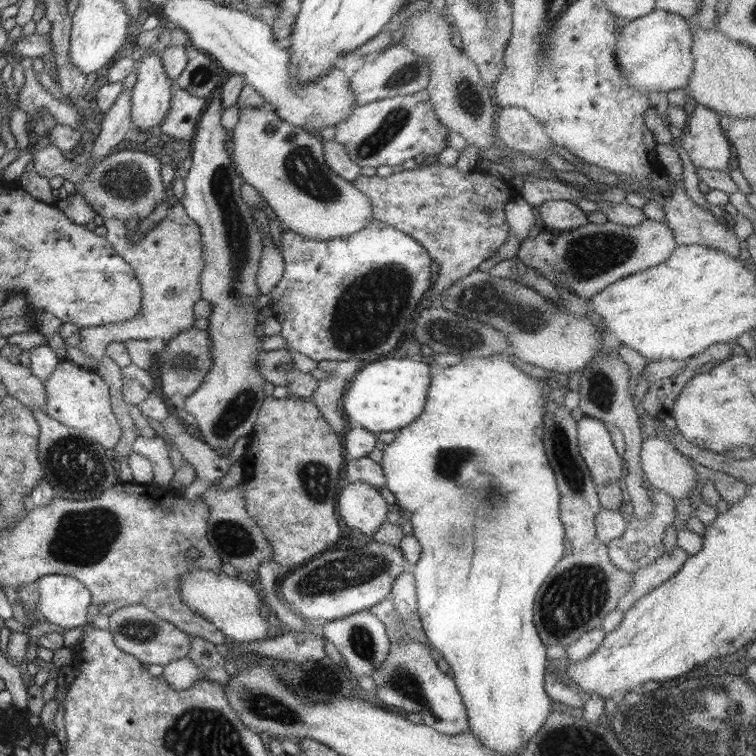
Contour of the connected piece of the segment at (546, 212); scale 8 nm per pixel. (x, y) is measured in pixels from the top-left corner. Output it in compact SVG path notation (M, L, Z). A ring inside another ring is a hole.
M545 200L536 210L549 231L564 232L588 224L587 215L571 201Z

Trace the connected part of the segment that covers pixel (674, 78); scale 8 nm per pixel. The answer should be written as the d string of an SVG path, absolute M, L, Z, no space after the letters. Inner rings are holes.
M654 9L622 26L615 47L618 72L628 86L642 93L684 89L693 68L691 43L689 20Z

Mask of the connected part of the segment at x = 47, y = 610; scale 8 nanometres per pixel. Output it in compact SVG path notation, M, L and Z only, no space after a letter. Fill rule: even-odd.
M48 574L38 578L36 590L39 594L36 610L41 612L42 620L65 631L86 624L91 595L81 582L70 576Z

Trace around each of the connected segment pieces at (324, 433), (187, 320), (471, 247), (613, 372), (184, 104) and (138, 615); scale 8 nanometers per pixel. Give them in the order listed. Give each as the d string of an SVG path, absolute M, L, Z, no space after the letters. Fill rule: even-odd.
M266 396L259 407L251 442L241 463L243 469L245 512L258 523L272 548L271 560L289 569L311 561L331 546L341 532L337 523L336 497L342 483L345 464L340 438L326 424L310 399L293 396L276 399Z
M172 200L167 216L147 234L139 239L128 239L123 228L124 222L117 218L104 220L102 225L106 228L104 236L111 243L112 250L115 251L132 268L132 275L138 280L141 289L141 308L137 316L123 320L123 322L113 322L103 326L83 327L78 330L79 344L86 356L94 358L99 362L104 356L105 346L109 342L123 341L127 339L149 340L149 338L162 338L168 340L173 334L183 332L187 328L193 327L195 315L193 315L193 304L197 299L201 299L199 293L199 272L201 272L201 245L199 245L199 227L190 221L184 213L184 208L179 201Z
M439 163L417 165L412 170L403 169L386 177L377 175L357 175L350 182L365 198L369 199L372 219L390 225L416 240L426 249L431 260L437 263L439 271L432 280L432 300L436 304L441 300L441 291L465 277L481 262L493 254L507 238L509 226L504 219L504 206L516 194L509 182L497 179L481 170L471 170L467 174L457 171L454 165L445 166Z
M607 337L601 338L599 354L593 358L593 362L589 362L580 371L580 383L577 389L579 395L578 408L583 413L583 416L593 417L605 424L615 425L623 433L625 452L623 452L622 460L625 461L625 470L627 470L627 476L625 476L625 482L623 482L625 492L627 492L627 498L631 501L634 518L645 519L649 515L649 511L651 511L651 504L648 492L643 486L646 480L639 461L642 444L641 432L631 396L628 393L628 382L631 374L628 366L617 353L617 346L607 339Z
M174 88L169 111L155 131L173 138L192 140L204 108L205 97L193 96L185 90Z
M129 605L113 610L106 618L107 627L115 646L134 656L140 663L158 664L164 667L167 663L187 656L189 650L189 638L181 629L175 625L158 619L153 612L143 605Z

